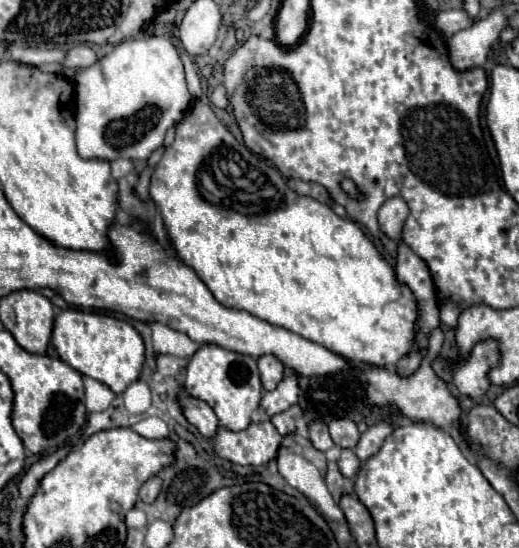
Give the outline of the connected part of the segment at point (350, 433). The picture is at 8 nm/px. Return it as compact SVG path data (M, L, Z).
M347 418L329 422L329 432L331 432L331 438L335 440L335 444L341 446L341 448L351 448L353 450L357 446L357 442L359 442L357 424L347 420Z

